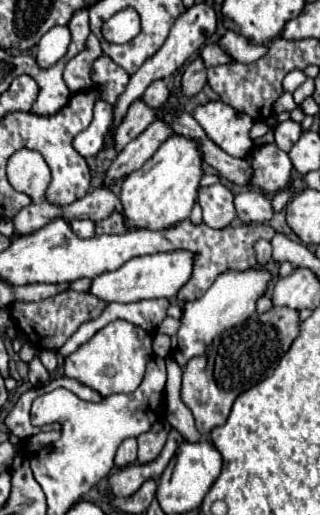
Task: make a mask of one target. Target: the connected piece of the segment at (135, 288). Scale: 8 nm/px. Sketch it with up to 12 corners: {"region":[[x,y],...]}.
{"region":[[193,251],[129,259],[93,279],[107,303],[175,297]]}

